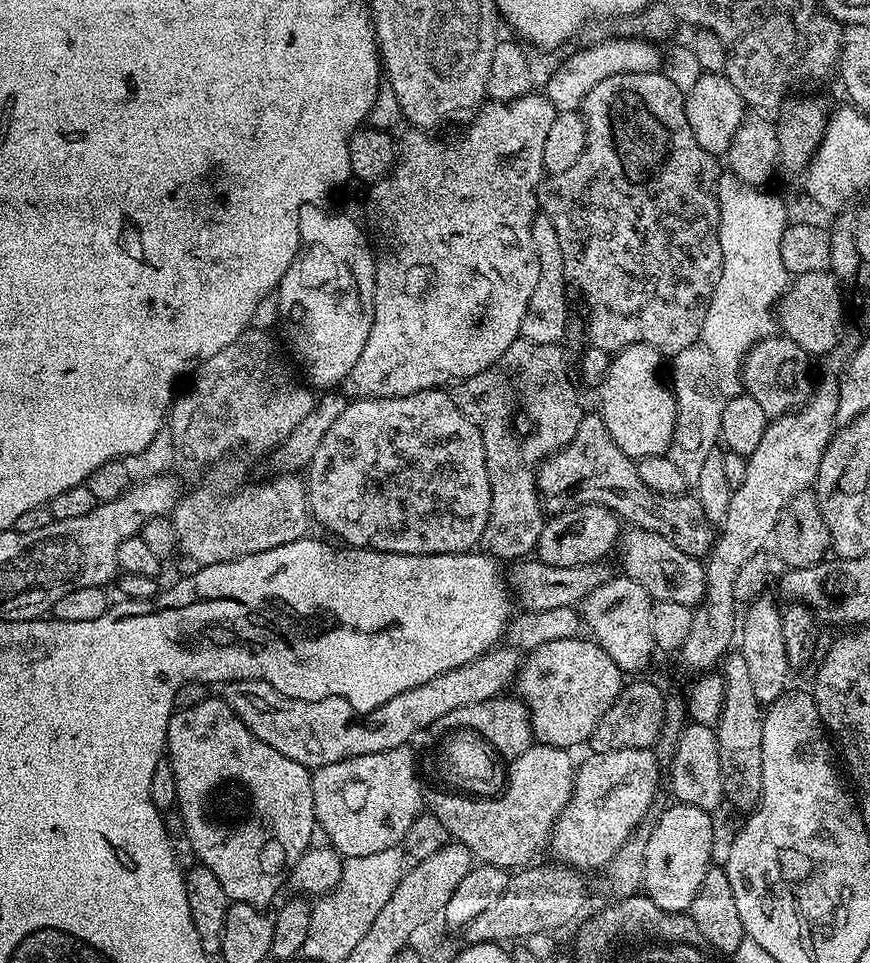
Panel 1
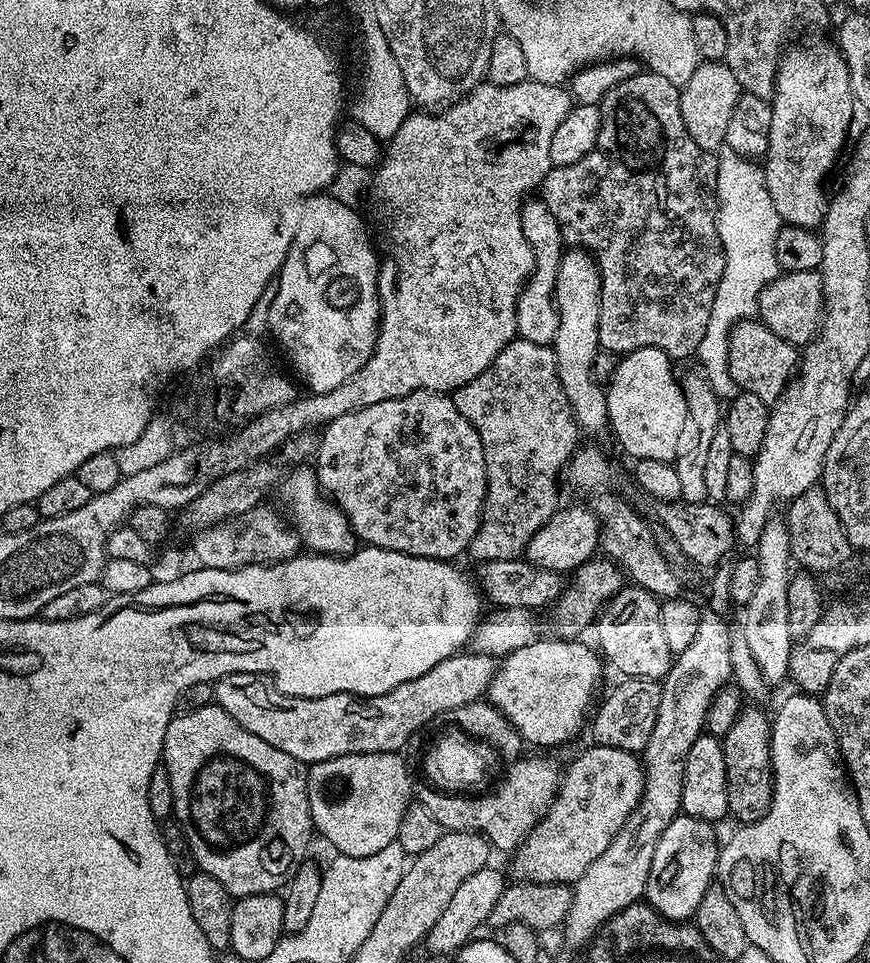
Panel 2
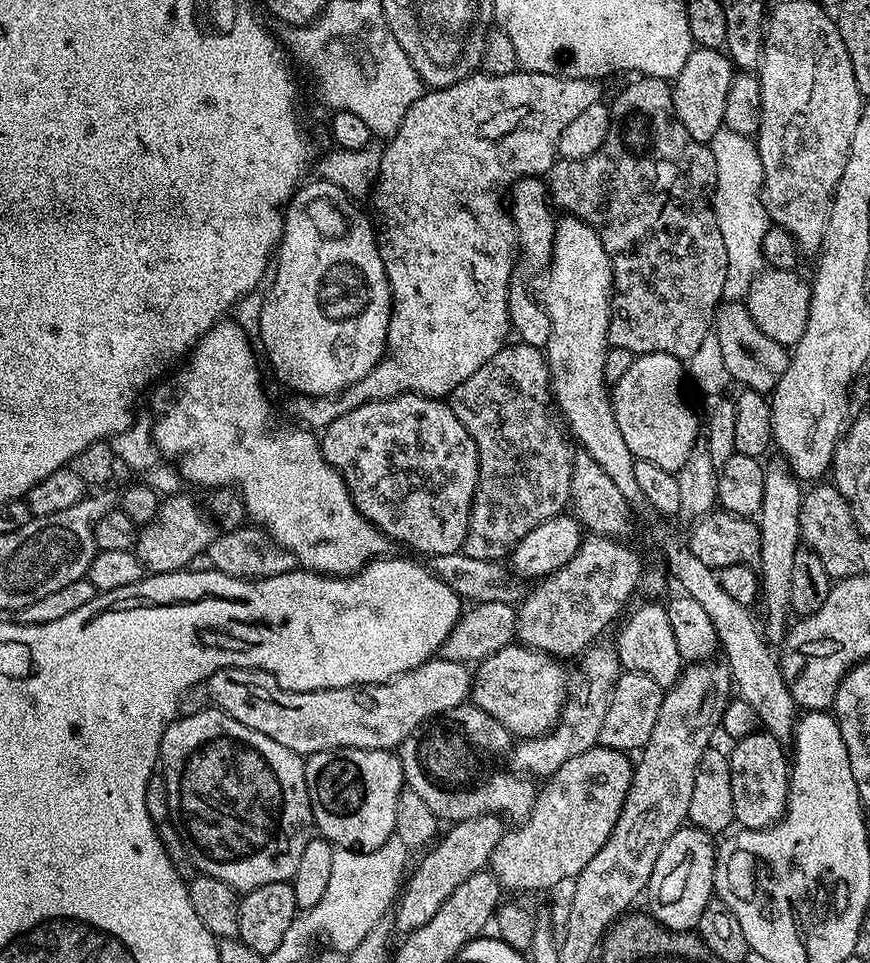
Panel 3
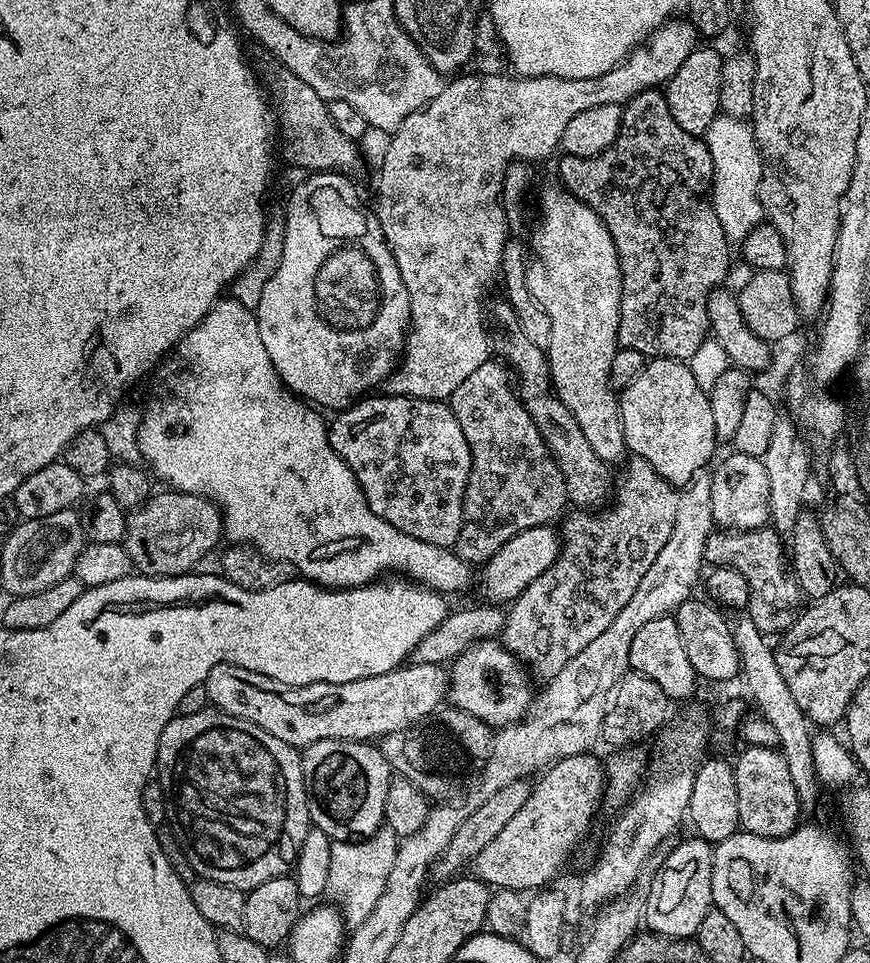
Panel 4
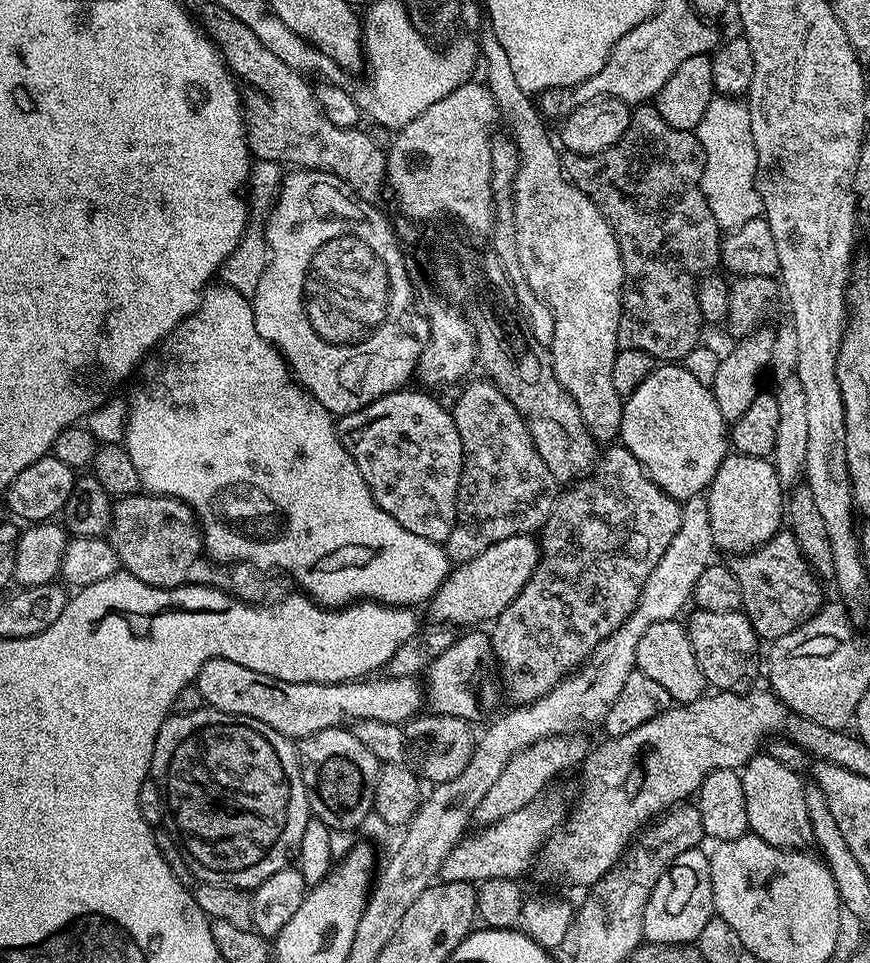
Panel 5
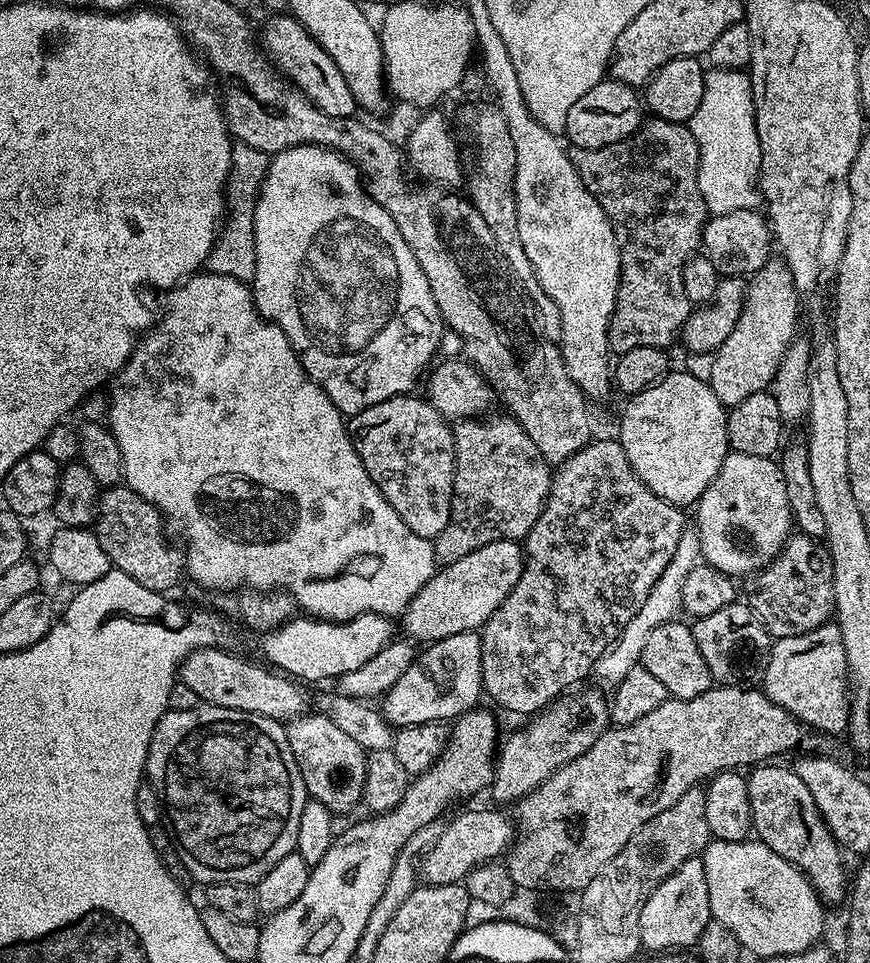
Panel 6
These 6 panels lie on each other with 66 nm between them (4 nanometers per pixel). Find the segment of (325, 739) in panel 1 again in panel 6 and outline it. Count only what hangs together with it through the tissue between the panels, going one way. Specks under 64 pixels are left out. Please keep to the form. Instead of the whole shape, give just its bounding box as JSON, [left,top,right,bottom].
[179,647,305,722]

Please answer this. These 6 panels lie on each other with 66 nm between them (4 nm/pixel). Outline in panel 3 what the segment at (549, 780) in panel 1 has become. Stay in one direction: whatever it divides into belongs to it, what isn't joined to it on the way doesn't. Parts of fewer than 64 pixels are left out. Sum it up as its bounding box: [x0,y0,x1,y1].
[399,750,538,822]

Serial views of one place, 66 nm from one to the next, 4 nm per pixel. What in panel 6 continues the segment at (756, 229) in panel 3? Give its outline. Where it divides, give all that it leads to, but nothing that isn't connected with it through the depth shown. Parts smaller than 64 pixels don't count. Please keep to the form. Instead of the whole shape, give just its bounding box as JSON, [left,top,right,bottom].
[687,68,762,216]

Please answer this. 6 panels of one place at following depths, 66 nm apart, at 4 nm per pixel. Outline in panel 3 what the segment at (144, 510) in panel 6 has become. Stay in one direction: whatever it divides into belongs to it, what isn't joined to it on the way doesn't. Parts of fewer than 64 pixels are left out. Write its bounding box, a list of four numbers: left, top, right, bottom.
[134,488,245,573]

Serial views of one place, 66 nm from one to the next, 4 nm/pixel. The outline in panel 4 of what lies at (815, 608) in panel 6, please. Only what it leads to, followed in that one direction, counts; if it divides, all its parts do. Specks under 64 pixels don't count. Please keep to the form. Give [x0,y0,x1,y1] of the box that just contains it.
[704,526,802,634]

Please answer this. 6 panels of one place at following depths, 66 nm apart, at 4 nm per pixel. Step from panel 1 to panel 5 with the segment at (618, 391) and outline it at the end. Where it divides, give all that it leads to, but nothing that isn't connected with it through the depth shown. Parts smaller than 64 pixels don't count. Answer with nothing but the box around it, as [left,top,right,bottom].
[619,362,730,502]

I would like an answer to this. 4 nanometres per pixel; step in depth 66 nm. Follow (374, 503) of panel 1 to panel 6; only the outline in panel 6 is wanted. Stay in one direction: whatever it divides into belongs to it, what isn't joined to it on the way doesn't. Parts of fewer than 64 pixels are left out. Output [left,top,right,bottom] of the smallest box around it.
[347,394,454,541]

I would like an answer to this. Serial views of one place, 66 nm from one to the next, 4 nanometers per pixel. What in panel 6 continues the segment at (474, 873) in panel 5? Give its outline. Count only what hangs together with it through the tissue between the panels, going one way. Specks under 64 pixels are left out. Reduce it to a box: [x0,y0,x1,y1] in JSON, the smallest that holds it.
[422,808,514,884]

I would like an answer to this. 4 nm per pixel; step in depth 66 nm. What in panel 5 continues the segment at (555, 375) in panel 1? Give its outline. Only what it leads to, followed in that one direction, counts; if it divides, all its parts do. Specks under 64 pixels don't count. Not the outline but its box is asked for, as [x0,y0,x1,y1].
[442,378,558,565]

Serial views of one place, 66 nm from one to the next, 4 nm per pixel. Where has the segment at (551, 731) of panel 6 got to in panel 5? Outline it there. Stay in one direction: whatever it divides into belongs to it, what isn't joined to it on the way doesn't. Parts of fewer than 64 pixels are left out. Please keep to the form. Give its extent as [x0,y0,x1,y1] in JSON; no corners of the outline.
[472,734,590,826]

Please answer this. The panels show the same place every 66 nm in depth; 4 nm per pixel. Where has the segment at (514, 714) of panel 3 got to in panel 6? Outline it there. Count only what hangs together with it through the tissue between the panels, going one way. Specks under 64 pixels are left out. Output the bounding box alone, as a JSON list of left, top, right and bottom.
[382,632,484,728]

